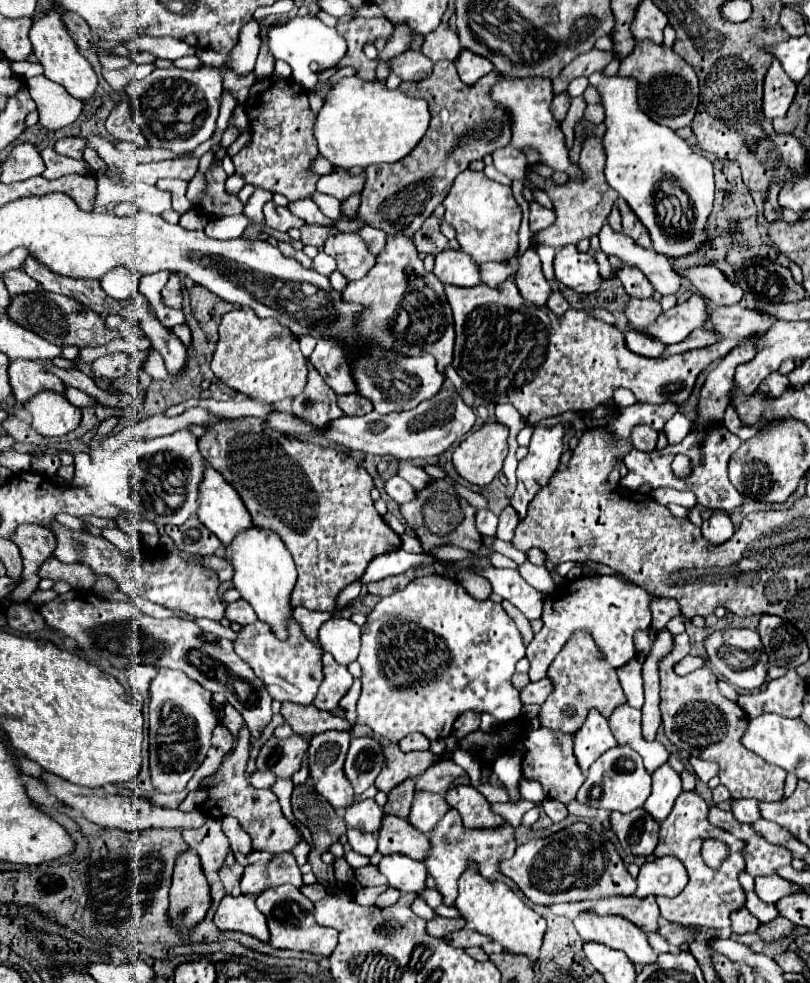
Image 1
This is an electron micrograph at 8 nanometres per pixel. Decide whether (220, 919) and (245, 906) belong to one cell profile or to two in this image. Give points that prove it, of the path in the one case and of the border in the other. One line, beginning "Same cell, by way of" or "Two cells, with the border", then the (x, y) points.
Same cell, by way of (232, 917)

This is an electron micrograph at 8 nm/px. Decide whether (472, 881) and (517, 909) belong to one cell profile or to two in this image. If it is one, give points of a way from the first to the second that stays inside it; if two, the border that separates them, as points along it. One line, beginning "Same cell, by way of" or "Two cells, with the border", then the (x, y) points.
Same cell, by way of (482, 885)

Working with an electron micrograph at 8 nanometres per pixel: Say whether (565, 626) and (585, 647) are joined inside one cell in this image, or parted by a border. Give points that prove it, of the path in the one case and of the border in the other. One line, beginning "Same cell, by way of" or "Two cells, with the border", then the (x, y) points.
Two cells, with the border (549, 667), (563, 649), (563, 646), (568, 642), (568, 639), (576, 631), (587, 631), (593, 637), (600, 653), (602, 653), (602, 659), (616, 669)

